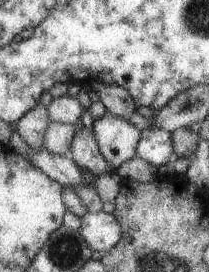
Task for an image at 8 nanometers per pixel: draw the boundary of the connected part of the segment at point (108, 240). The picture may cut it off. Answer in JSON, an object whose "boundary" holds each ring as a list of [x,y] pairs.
{"boundary":[[[103,210],[88,211],[80,218],[82,224],[78,231],[92,251],[99,251],[105,255],[122,238],[121,226],[113,214]]]}

